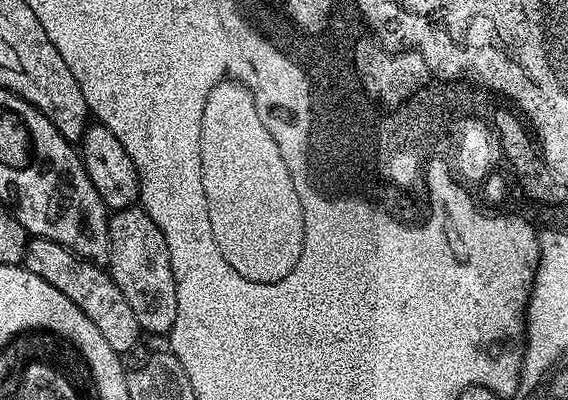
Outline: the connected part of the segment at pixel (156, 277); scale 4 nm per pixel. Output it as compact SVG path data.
M139 205L128 207L111 216L108 220L108 241L110 254L106 260L110 274L118 289L122 289L122 297L133 310L136 326L141 332L149 331L152 335L167 336L174 325L174 317L178 313L178 293L174 285L174 273L170 265L170 253L166 245L166 237L162 237L162 229L154 225L154 221Z

